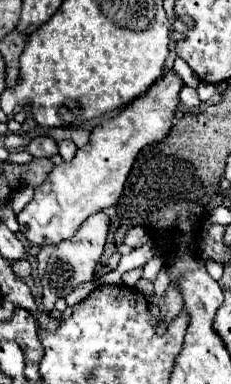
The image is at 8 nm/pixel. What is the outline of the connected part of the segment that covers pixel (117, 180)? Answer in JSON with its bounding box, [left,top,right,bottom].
[17,72,183,246]

